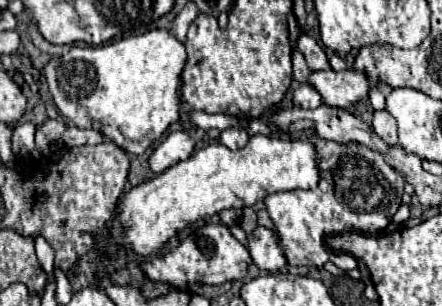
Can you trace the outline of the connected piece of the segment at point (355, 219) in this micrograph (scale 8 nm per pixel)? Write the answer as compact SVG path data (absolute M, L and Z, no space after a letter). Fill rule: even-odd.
M318 135L306 137L318 147L318 167L320 167L320 183L312 191L284 191L284 193L272 193L270 197L264 199L266 209L276 223L276 233L280 237L282 249L286 253L288 265L314 265L322 267L326 261L332 261L338 269L356 269L358 259L352 257L350 253L338 253L332 249L326 249L326 237L340 235L340 233L364 233L364 235L378 235L386 229L390 223L390 217L398 211L402 195L404 195L404 179L398 171L394 171L380 153L366 149L364 145L358 143L334 143L334 141L324 141Z

